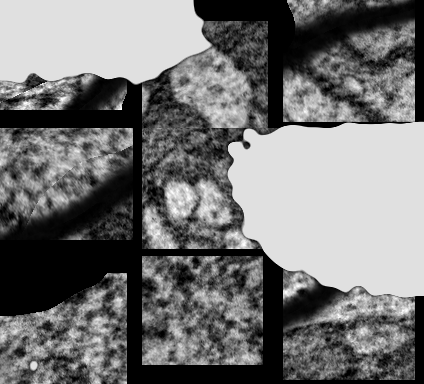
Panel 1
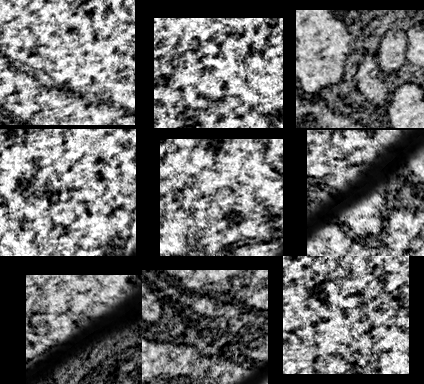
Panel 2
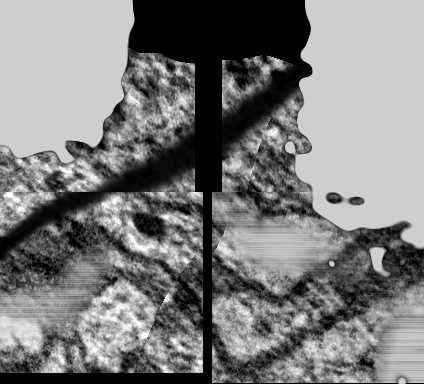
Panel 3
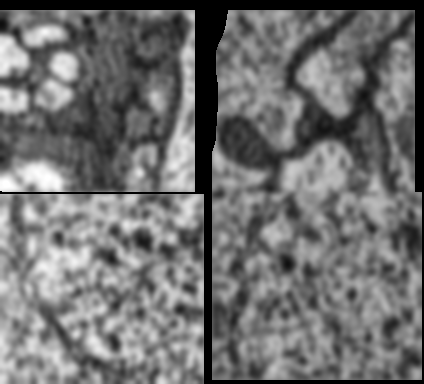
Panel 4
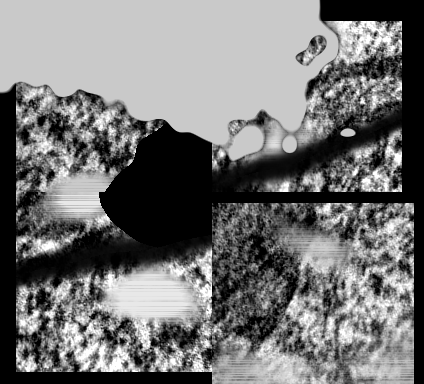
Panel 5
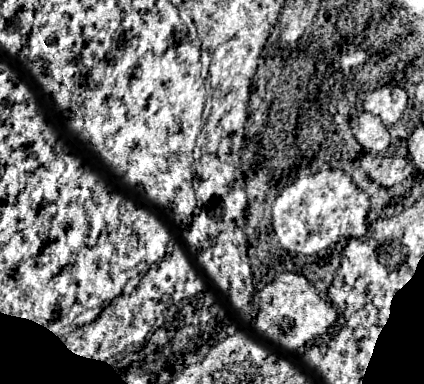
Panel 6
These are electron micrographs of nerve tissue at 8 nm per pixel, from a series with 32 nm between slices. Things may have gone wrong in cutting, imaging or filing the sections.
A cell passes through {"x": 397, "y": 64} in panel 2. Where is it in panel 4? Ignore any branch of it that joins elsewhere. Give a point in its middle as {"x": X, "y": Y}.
{"x": 65, "y": 63}

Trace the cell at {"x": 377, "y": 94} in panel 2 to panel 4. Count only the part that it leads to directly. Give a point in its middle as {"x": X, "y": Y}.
{"x": 46, "y": 34}

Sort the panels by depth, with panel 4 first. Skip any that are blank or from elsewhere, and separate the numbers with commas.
4, 5, 1, 3, 6, 2

